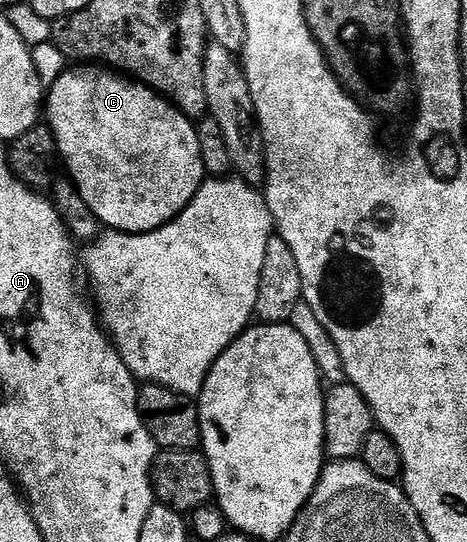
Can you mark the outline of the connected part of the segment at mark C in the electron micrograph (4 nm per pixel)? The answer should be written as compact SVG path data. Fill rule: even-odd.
M92 64L87 68L76 68L80 70L65 69L64 73L58 76L58 80L47 91L46 94L46 122L52 128L52 135L56 137L56 148L62 162L68 165L67 177L79 190L86 204L93 210L101 227L108 230L119 230L121 234L145 234L151 230L157 230L173 222L186 207L194 200L194 196L199 192L201 186L206 181L206 171L202 152L200 151L200 135L193 119L187 118L176 106L172 105L163 94L156 93L150 86L133 80L123 73L111 68L101 68Z

